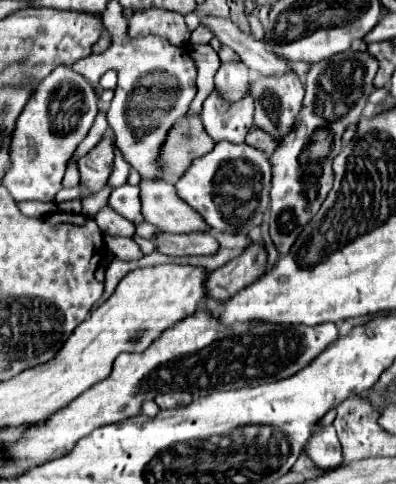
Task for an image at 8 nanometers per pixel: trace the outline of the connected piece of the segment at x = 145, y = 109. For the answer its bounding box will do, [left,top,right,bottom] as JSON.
[72,29,196,179]

